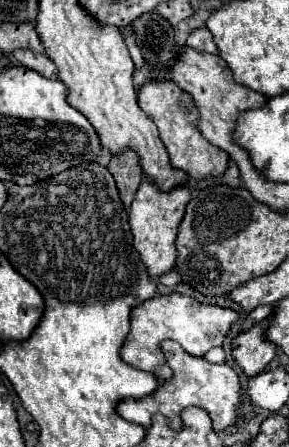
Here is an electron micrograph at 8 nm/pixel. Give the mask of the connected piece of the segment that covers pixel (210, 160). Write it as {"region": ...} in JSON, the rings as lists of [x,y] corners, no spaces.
{"region":[[[152,81],[152,83],[146,83],[142,87],[142,91],[138,93],[138,103],[140,103],[142,111],[156,123],[156,127],[160,131],[160,139],[166,145],[170,163],[174,167],[182,169],[196,181],[204,181],[208,177],[222,177],[226,173],[230,157],[226,151],[218,149],[216,145],[208,143],[202,137],[202,133],[198,129],[200,113],[198,113],[198,107],[194,105],[194,99],[190,97],[190,93],[182,91],[172,81]]]}

